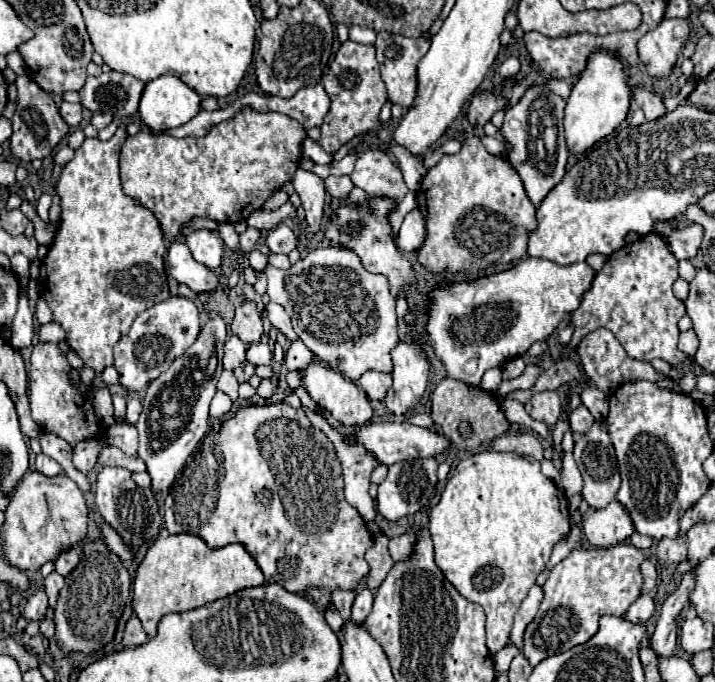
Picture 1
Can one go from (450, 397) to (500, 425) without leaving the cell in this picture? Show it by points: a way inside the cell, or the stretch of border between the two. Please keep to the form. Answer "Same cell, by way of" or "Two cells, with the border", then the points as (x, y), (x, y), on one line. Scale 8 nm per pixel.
Same cell, by way of (474, 413)

